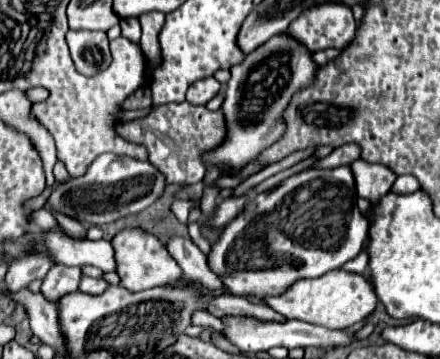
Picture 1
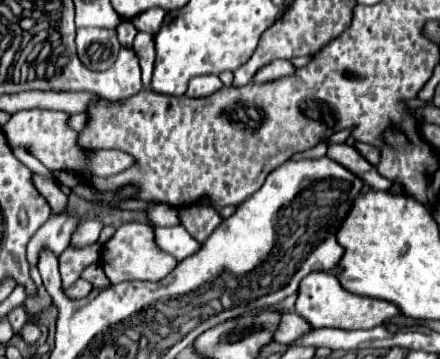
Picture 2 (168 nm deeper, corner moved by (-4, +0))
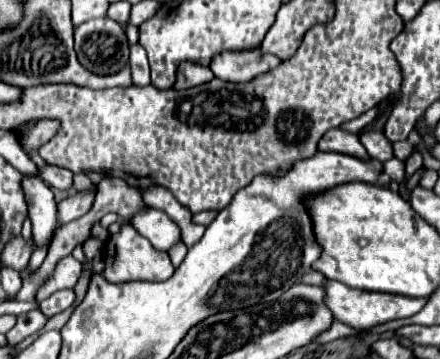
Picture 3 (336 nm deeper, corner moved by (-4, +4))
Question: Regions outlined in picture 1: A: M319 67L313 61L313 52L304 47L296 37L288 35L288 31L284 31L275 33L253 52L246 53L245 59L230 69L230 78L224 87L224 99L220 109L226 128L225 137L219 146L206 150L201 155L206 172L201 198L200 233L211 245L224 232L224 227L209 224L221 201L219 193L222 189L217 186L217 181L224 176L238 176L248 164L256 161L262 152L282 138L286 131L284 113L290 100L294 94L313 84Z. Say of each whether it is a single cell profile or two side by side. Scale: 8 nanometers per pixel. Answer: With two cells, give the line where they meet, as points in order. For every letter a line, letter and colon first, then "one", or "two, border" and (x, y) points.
A: one

